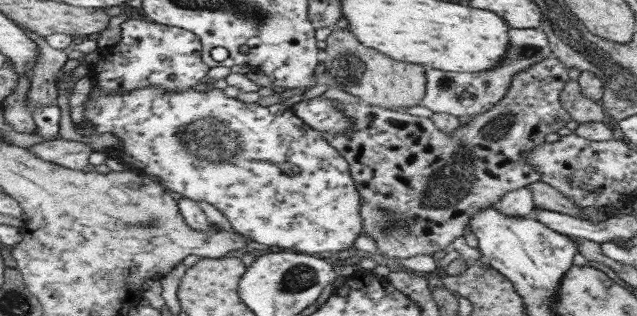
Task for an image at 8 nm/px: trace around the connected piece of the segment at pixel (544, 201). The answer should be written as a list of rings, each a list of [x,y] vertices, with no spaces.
[[[542,180],[527,184],[525,187],[531,191],[533,207],[573,216],[576,220],[589,221],[583,208],[577,207],[571,197],[563,195],[557,189],[543,183]]]

